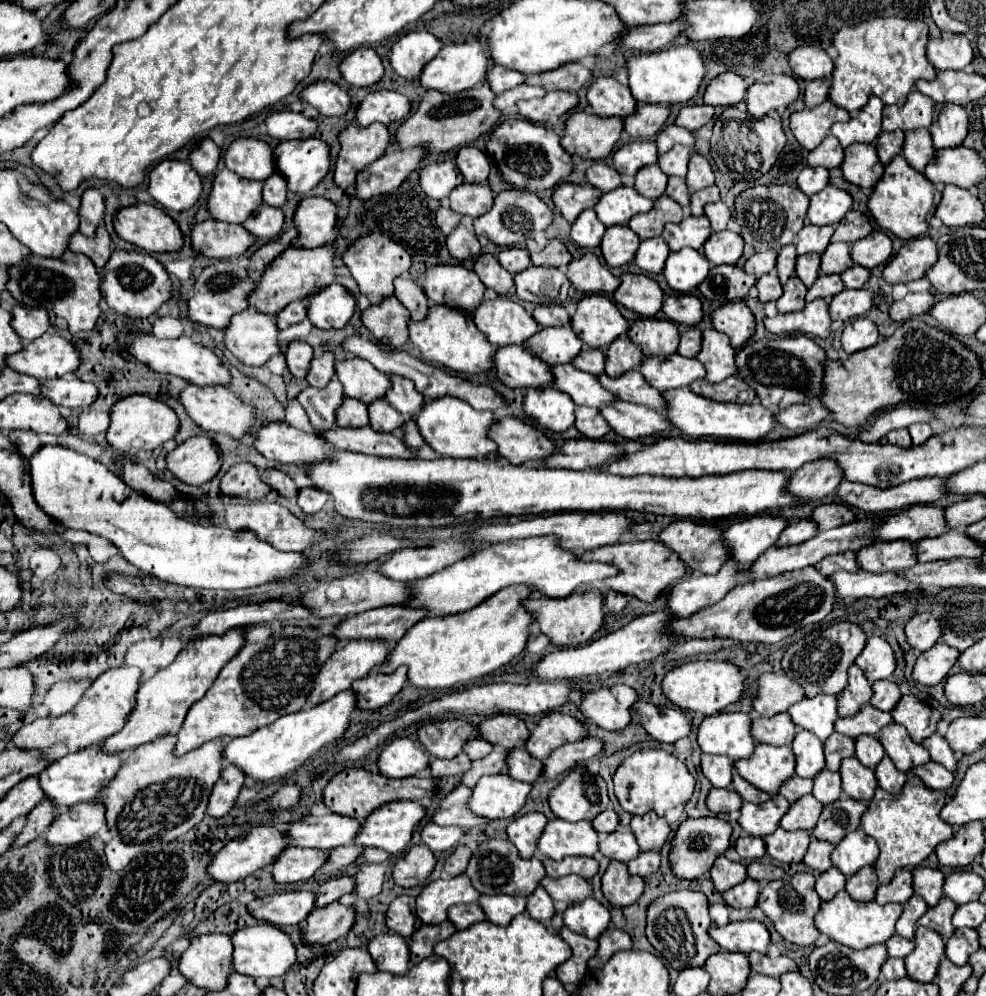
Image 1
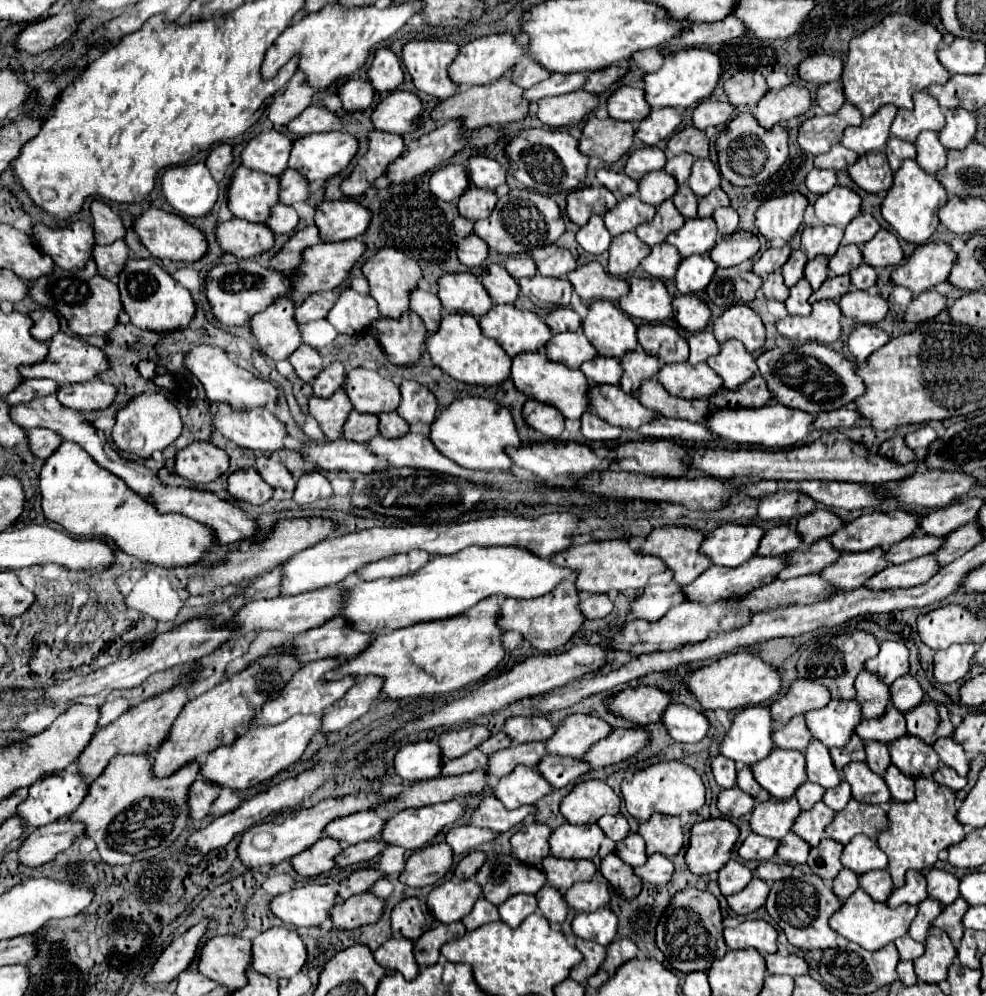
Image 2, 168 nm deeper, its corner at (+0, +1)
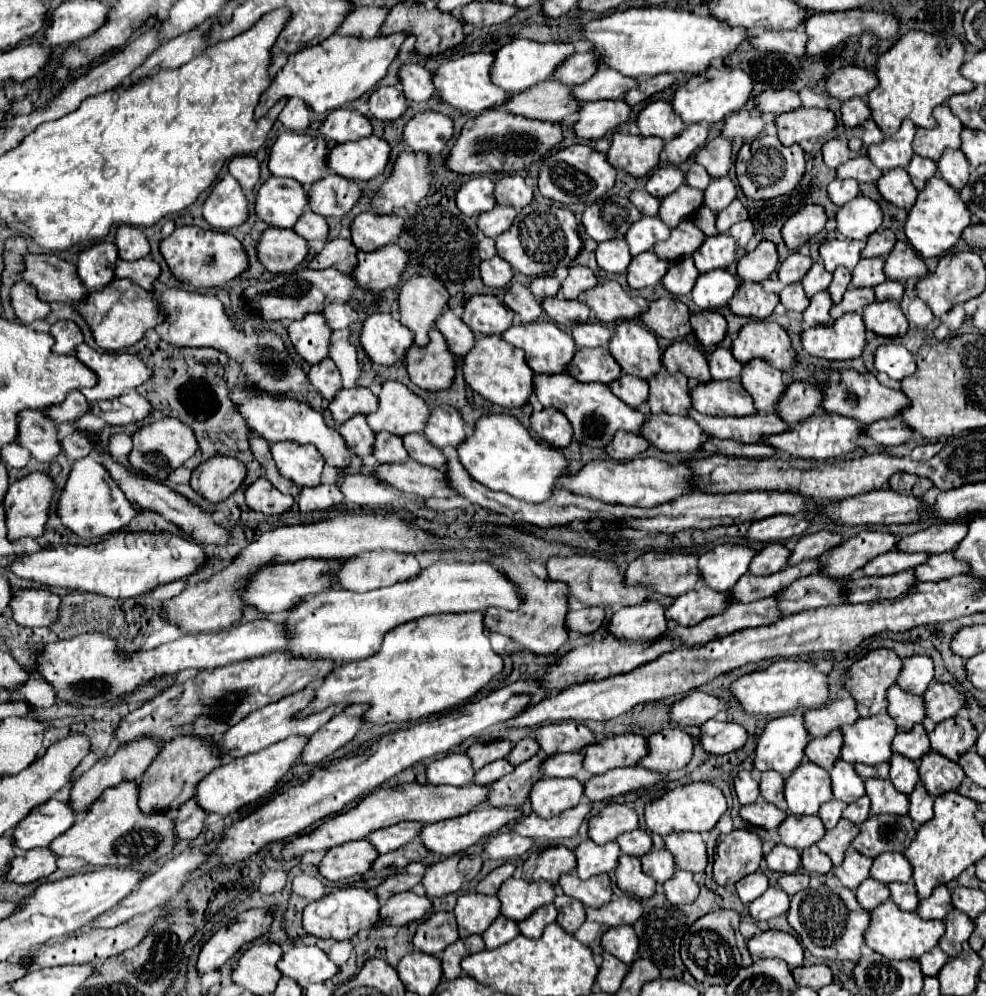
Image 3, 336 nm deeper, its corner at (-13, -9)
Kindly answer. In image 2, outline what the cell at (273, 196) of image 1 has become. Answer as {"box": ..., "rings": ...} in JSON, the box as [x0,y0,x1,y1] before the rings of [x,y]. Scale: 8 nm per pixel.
{"box":[280,168,310,204],"rings":[[[288,168],[280,176],[280,202],[284,202],[284,204],[306,202],[310,196],[308,186],[310,186],[308,180],[304,180],[304,176],[300,172]]]}

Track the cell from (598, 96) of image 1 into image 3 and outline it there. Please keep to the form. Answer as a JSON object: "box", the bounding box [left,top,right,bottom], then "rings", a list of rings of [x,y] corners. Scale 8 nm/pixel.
{"box":[635,100,685,142],"rings":[[[665,100],[647,102],[647,106],[637,114],[635,124],[643,136],[657,136],[665,142],[673,138],[673,134],[679,134],[681,126],[685,126],[681,118],[673,114],[671,104]]]}

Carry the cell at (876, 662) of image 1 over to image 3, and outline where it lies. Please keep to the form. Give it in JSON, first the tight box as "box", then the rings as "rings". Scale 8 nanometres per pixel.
{"box":[897,656,933,694],"rings":[[[909,656],[897,676],[897,686],[911,694],[923,694],[933,680],[933,662],[927,656]]]}

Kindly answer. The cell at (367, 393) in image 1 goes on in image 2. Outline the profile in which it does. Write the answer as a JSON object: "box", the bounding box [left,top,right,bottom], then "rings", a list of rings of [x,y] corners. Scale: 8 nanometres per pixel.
{"box":[344,370,400,414],"rings":[[[350,370],[344,390],[354,410],[362,414],[394,412],[400,404],[400,388],[390,378],[382,378],[374,370]]]}

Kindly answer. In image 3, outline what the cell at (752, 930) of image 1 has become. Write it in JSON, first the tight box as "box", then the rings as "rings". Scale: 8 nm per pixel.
{"box":[747,930,803,968],"rings":[[[765,930],[747,942],[753,958],[779,958],[791,968],[803,964],[803,948],[795,936],[781,930]]]}

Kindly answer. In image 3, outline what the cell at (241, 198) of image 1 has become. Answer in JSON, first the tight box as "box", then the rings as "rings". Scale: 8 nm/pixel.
{"box":[255,176,307,228],"rings":[[[271,176],[259,186],[255,214],[275,228],[293,228],[307,206],[305,188],[293,178]]]}

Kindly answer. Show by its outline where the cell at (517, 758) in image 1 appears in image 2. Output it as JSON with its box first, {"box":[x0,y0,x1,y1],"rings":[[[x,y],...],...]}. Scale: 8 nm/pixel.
{"box":[538,756,592,788],"rings":[[[546,756],[540,764],[538,764],[540,774],[554,786],[554,788],[564,788],[570,782],[574,782],[576,778],[580,778],[582,774],[586,774],[588,770],[592,770],[592,766],[584,760],[576,760],[576,758],[564,758],[564,756]]]}

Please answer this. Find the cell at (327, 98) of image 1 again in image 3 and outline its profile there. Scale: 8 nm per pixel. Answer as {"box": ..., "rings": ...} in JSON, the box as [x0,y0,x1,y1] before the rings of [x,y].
{"box":[369,86,407,120],"rings":[[[379,86],[369,98],[369,112],[377,120],[397,120],[407,110],[407,100],[395,86]]]}

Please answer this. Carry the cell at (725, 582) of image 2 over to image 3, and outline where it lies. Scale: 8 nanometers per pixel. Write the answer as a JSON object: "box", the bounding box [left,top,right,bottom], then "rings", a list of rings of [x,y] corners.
{"box":[665,584,729,626],"rings":[[[701,584],[697,590],[681,594],[665,614],[669,614],[669,620],[679,622],[681,626],[693,626],[713,614],[721,614],[729,608],[729,602],[729,592],[717,592],[707,584]]]}

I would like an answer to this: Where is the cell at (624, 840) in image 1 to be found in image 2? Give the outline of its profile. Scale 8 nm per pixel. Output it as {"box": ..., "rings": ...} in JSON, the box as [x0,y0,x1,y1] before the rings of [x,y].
{"box":[616,834,646,868],"rings":[[[630,834],[624,842],[618,842],[616,844],[616,854],[626,864],[630,864],[632,868],[642,866],[646,862],[646,846],[644,846],[644,840],[638,834]]]}

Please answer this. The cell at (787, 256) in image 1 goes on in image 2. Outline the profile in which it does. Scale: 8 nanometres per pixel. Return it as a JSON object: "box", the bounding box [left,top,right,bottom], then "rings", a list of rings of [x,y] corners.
{"box":[782,250,808,286],"rings":[[[794,250],[790,260],[784,264],[782,268],[782,276],[784,276],[784,282],[786,286],[794,286],[798,280],[804,278],[804,268],[806,268],[806,262],[808,262],[808,256],[804,250]]]}

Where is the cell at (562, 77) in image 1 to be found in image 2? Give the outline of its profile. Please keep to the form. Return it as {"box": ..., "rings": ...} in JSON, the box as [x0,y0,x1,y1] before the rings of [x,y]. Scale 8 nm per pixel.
{"box":[584,66,628,94],"rings":[[[608,66],[604,70],[596,70],[596,72],[590,72],[588,74],[588,80],[584,84],[584,90],[586,92],[594,92],[594,94],[600,94],[600,92],[606,92],[612,88],[612,84],[616,80],[620,80],[622,76],[626,76],[628,68],[626,66]]]}

